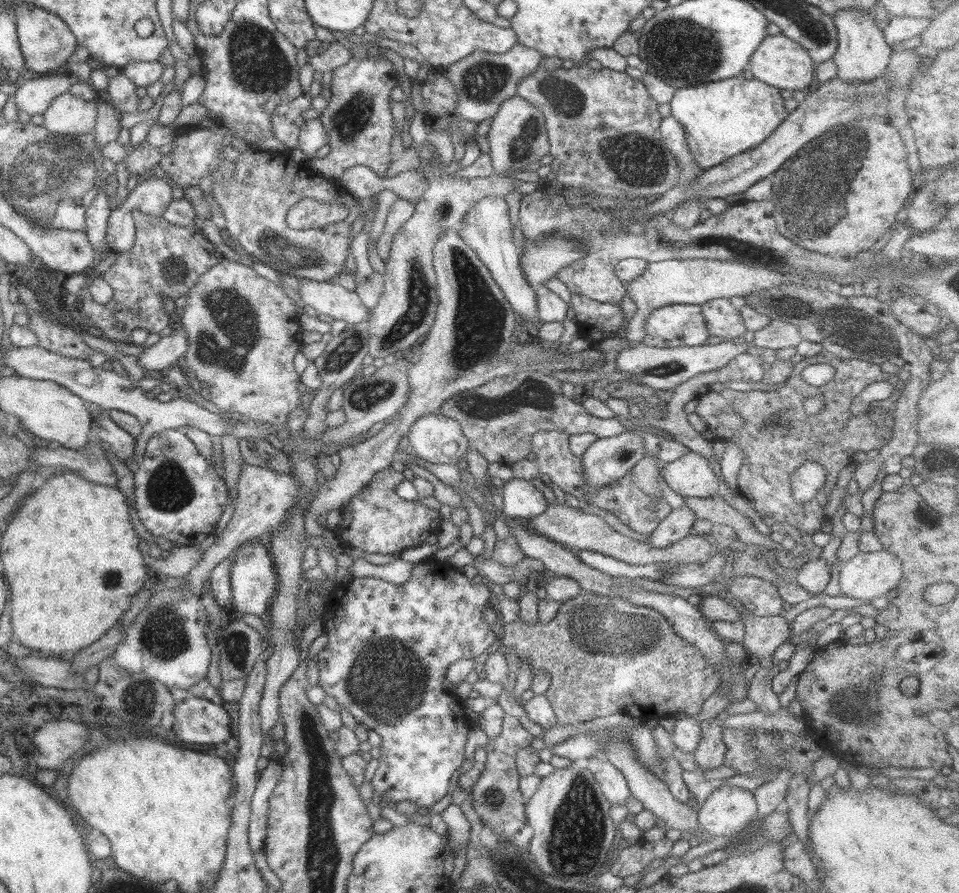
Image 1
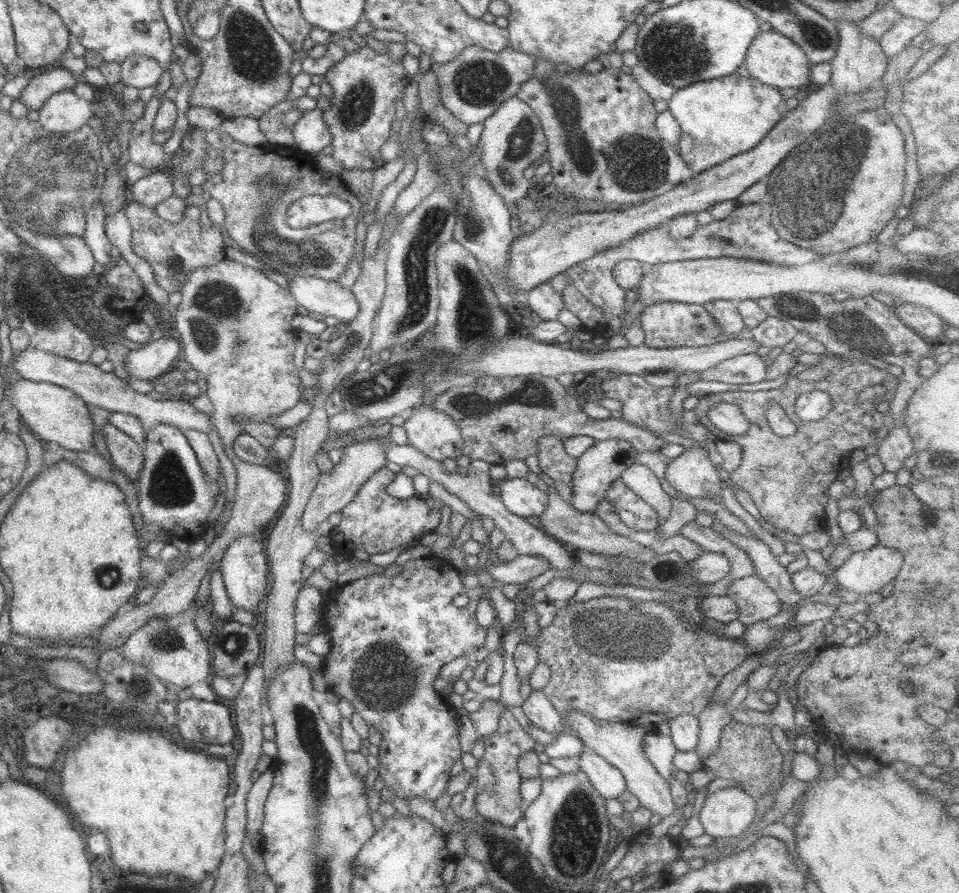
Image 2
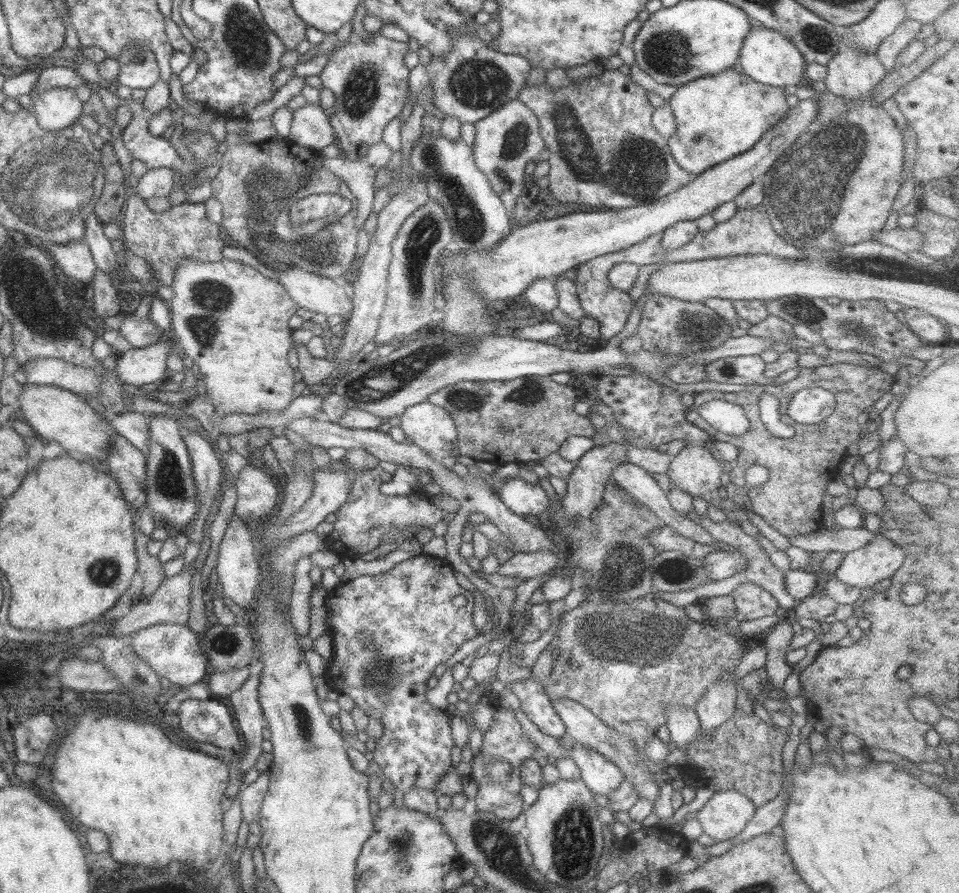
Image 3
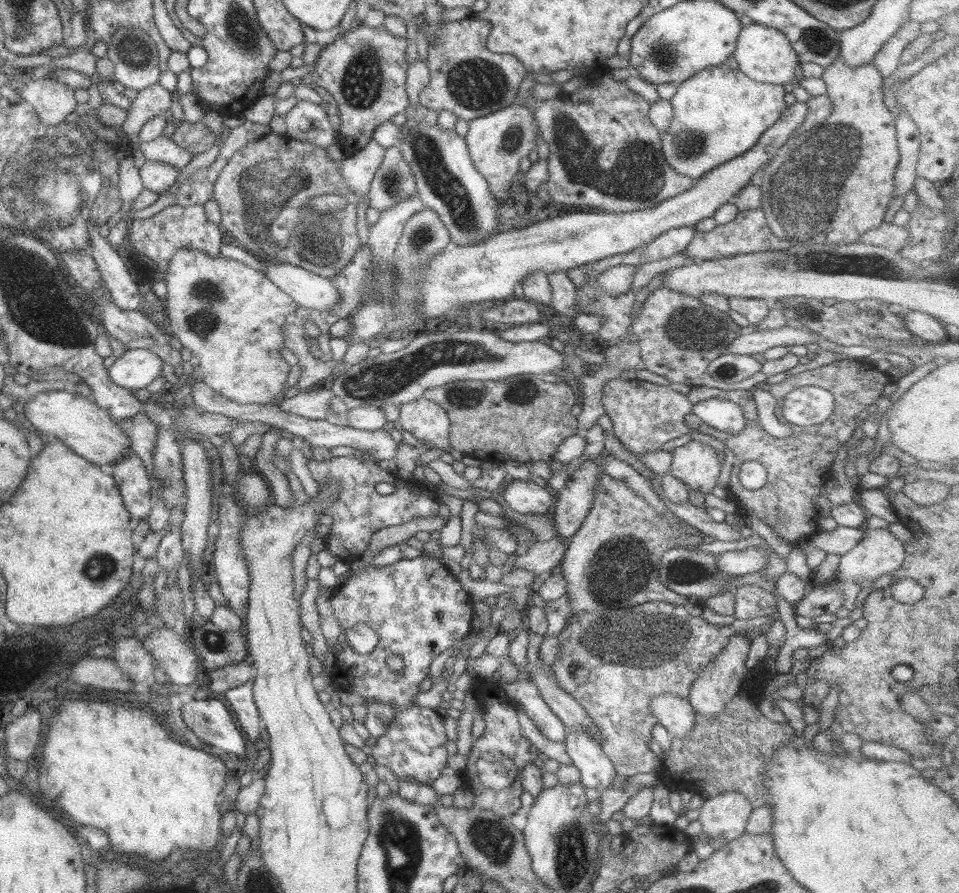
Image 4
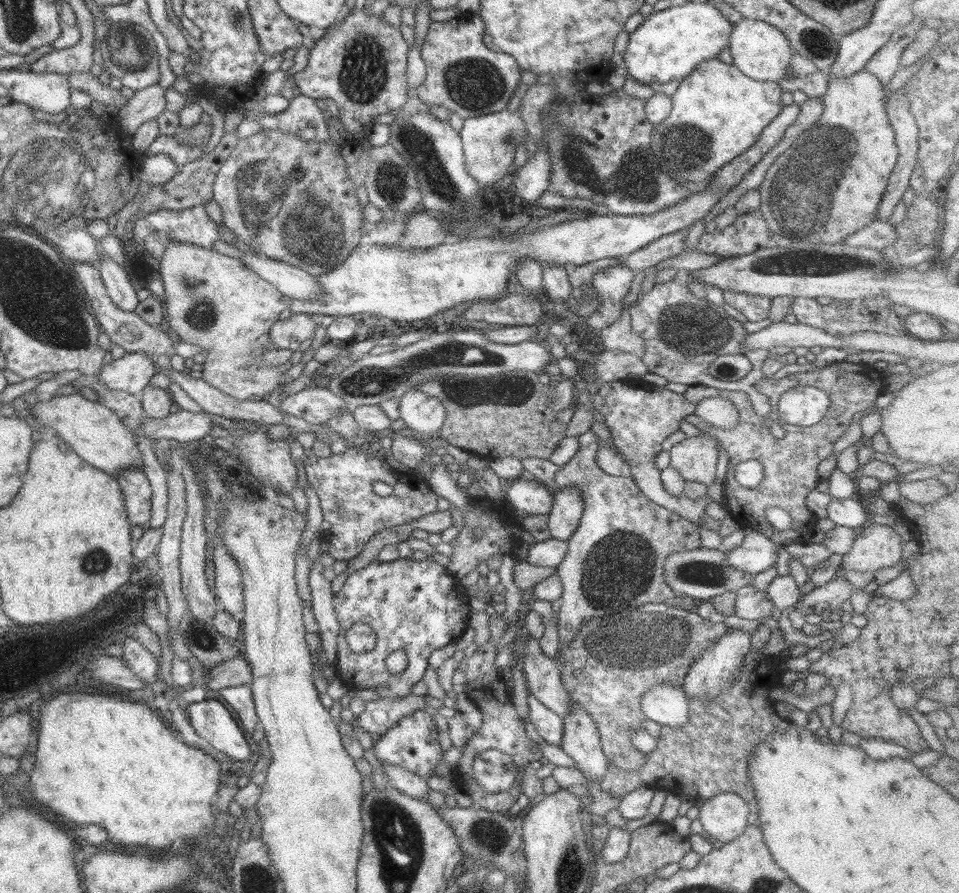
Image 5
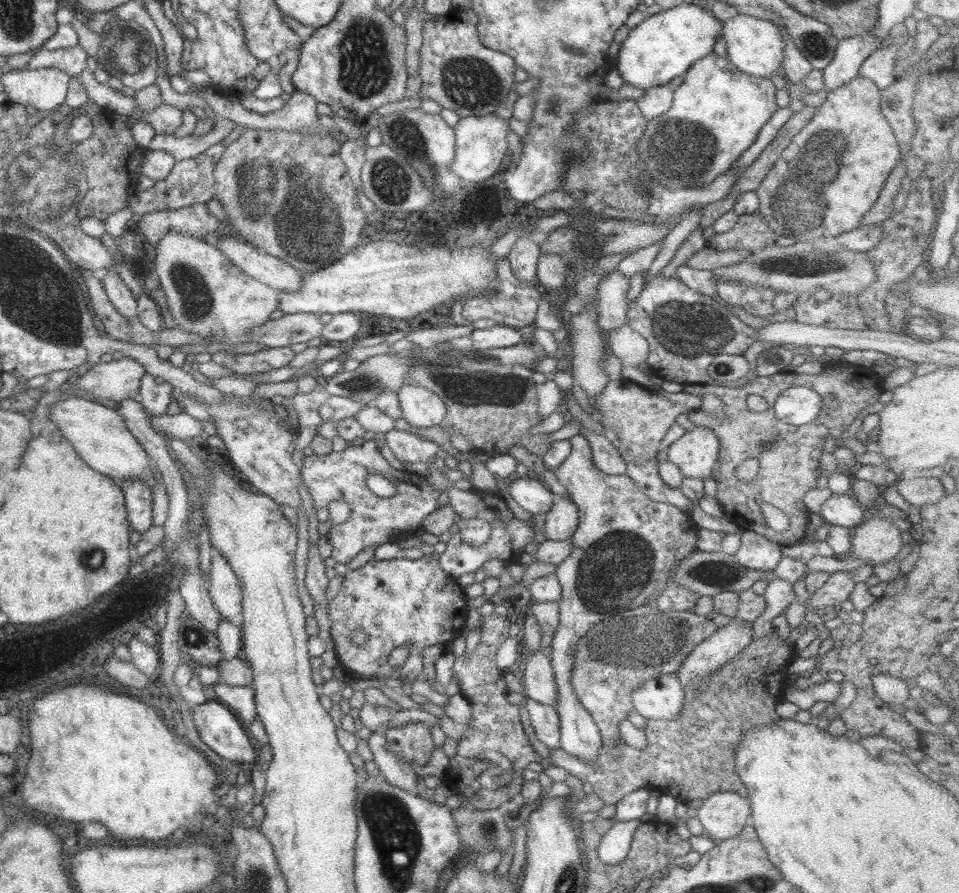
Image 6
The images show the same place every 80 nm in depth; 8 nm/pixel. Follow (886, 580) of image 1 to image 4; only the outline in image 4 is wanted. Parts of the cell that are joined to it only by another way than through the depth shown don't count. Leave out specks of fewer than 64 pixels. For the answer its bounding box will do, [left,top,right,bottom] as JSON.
[836,527,905,583]

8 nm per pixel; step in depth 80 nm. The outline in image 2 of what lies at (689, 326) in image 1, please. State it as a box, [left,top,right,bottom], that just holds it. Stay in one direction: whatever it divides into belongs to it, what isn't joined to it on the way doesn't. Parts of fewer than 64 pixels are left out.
[640,302,721,348]

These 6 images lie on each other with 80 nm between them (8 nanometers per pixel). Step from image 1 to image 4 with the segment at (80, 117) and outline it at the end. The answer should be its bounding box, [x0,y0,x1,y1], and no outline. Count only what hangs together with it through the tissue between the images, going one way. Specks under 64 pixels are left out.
[17,78,77,126]

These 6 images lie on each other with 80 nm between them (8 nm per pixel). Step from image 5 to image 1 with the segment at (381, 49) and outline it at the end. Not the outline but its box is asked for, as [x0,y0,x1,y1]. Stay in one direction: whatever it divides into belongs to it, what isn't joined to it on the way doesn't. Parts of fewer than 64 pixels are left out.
[307,56,398,181]

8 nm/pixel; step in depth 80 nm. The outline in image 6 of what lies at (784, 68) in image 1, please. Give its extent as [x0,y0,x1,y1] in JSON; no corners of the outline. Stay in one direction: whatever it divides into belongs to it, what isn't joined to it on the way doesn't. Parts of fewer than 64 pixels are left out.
[721,14,783,78]

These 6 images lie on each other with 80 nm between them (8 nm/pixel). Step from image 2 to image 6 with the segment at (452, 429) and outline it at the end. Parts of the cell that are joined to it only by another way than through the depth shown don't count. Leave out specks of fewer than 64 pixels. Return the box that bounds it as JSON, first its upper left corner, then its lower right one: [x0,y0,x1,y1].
[396,384,446,430]

